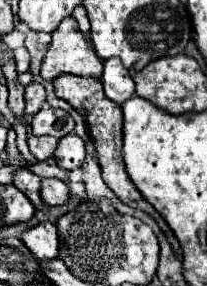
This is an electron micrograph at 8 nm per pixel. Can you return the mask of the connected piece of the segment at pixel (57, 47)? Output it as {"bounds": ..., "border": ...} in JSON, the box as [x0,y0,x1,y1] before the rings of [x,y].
{"bounds":[41,17,103,81],"border":[[[65,17],[53,31],[53,41],[41,65],[41,77],[53,81],[59,73],[101,77],[103,61],[97,57],[93,43],[79,31],[75,17]]]}

